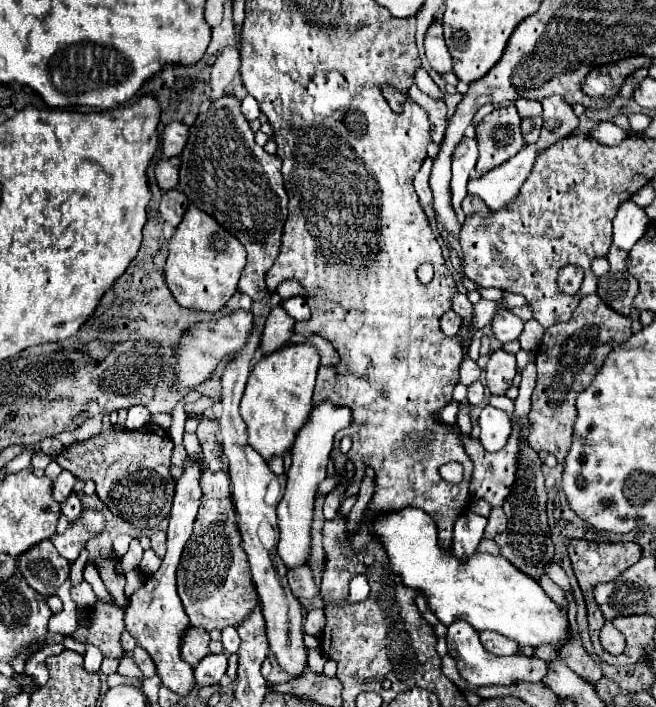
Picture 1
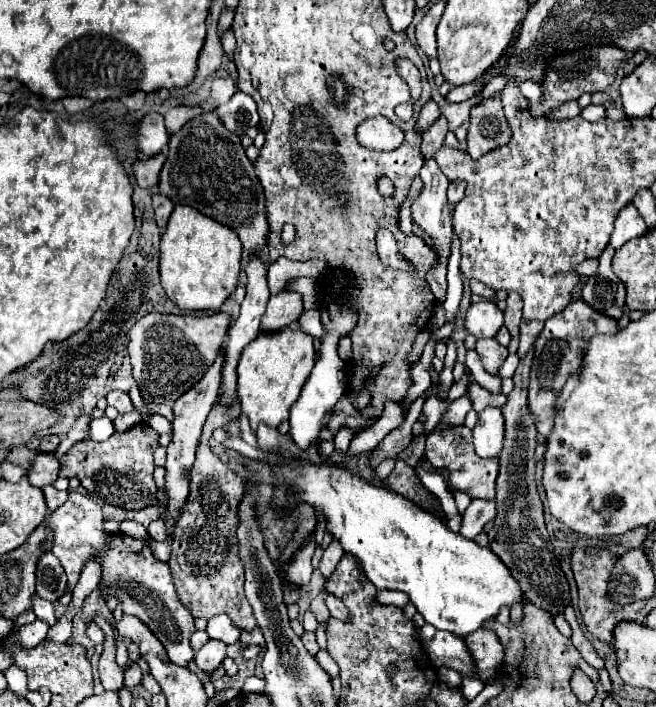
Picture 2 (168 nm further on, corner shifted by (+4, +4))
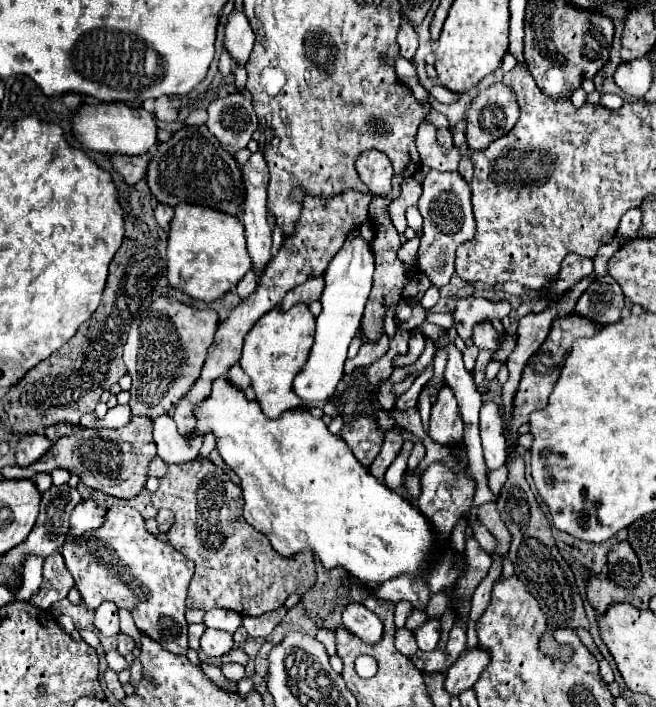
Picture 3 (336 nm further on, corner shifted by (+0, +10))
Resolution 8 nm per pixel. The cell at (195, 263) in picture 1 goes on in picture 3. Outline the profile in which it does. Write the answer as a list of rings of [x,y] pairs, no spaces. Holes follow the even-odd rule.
[[[178,204],[168,230],[168,282],[188,296],[212,302],[236,288],[252,268],[246,252],[244,226],[236,216],[198,204]]]

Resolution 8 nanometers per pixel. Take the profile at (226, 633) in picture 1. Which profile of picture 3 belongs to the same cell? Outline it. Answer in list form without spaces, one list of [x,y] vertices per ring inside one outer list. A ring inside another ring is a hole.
[[[214,608],[208,610],[204,614],[204,624],[208,628],[218,628],[218,630],[226,630],[226,632],[236,632],[238,626],[242,622],[242,616],[232,612],[232,610],[224,610],[224,608]]]

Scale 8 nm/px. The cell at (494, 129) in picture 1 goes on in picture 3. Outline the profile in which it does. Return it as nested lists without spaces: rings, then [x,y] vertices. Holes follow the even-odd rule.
[[[494,82],[472,100],[466,122],[470,150],[484,150],[490,142],[508,134],[518,122],[518,100],[504,82]]]

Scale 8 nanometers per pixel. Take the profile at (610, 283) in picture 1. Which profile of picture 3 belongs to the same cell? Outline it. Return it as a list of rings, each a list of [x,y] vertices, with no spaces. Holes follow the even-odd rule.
[[[602,276],[590,284],[590,288],[580,296],[574,314],[582,316],[598,326],[606,326],[620,320],[620,312],[626,300],[620,284],[612,276]]]

